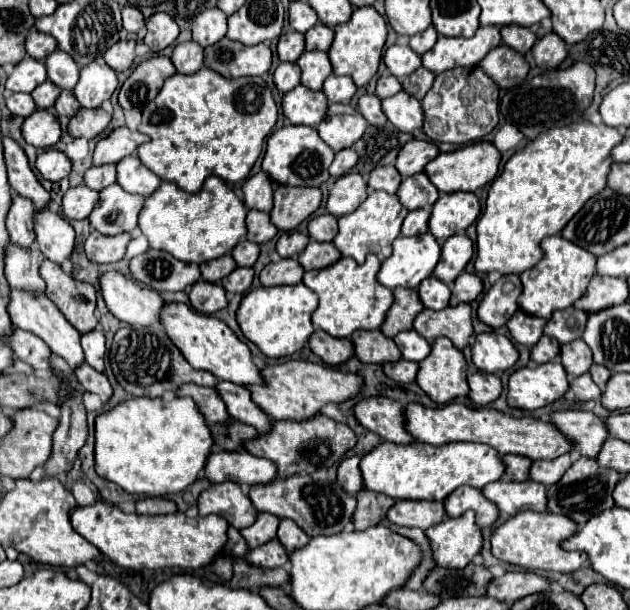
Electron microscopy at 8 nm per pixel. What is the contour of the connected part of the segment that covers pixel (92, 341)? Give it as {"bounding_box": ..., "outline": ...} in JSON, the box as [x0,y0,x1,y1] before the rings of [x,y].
{"bounding_box":[82,330,106,372],"outline":[[[92,330],[90,334],[82,334],[82,348],[86,362],[96,368],[98,372],[104,372],[104,352],[106,352],[106,338],[100,330]]]}

